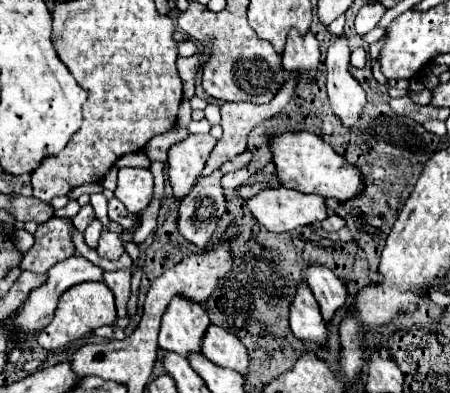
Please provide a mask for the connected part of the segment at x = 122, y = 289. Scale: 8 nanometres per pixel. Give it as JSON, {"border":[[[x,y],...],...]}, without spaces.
{"border":[[[122,268],[122,270],[114,270],[114,272],[104,274],[106,286],[116,296],[116,308],[118,308],[120,318],[126,316],[126,302],[130,296],[130,278],[132,278],[132,268]]]}

